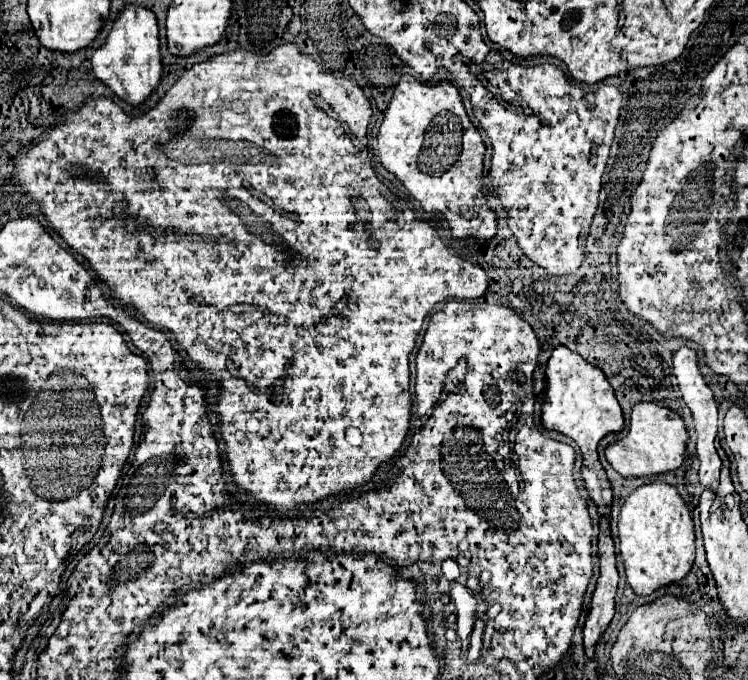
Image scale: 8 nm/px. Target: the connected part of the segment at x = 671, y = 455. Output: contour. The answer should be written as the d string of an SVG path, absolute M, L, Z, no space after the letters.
M639 402L631 412L629 434L605 450L607 462L625 478L657 476L677 470L685 460L689 432L679 414L651 402Z

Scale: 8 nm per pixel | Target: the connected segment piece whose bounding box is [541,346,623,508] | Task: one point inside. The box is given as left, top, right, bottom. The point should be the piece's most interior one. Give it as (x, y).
(580, 403)

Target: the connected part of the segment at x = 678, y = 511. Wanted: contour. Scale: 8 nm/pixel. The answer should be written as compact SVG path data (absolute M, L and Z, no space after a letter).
M651 482L637 488L619 514L619 548L625 562L627 584L639 596L683 580L695 560L695 530L689 508L667 482Z

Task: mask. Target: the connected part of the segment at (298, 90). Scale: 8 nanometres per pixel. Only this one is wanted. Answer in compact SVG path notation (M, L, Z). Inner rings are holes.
M295 44L279 46L275 52L267 56L245 50L233 50L215 56L211 62L203 62L187 70L183 78L179 78L179 84L175 84L165 94L165 98L141 118L127 116L109 98L89 98L73 114L73 120L45 130L47 138L41 138L37 144L31 142L29 146L23 148L23 154L15 158L15 182L41 204L41 212L55 228L55 232L63 236L63 240L73 250L77 250L89 260L91 268L113 290L115 298L133 306L147 322L171 330L177 336L177 342L187 350L190 358L197 356L197 352L199 354L203 352L209 354L209 358L217 358L221 362L227 362L227 358L231 358L233 364L237 364L237 368L227 368L225 364L227 376L223 370L225 380L221 390L225 392L221 400L223 404L221 412L225 412L229 404L241 404L241 400L249 404L249 400L277 400L277 396L281 396L281 404L273 404L273 408L265 412L265 420L257 420L257 424L253 424L253 428L245 428L245 432L241 432L241 428L225 428L221 420L219 423L223 442L227 446L229 468L235 482L257 500L263 500L275 512L297 510L301 506L319 502L329 494L349 492L357 486L363 486L365 482L371 480L381 462L397 454L407 436L411 418L409 354L413 351L425 316L429 314L429 310L433 310L437 304L449 298L471 300L481 298L487 292L487 274L483 268L465 262L459 256L453 256L445 248L445 244L437 236L436 228L430 225L430 222L422 219L407 222L405 212L399 210L398 213L393 207L395 196L376 176L369 150L365 145L369 120L371 104L361 92L361 88L343 74L325 74L319 64L311 56L301 54ZM357 143L364 146L358 148ZM195 160L213 162L213 166L209 168L207 164L203 164L201 168L199 164L199 168L193 168ZM427 238L431 242L431 248L413 246L425 242ZM243 304L257 306L259 310L237 308ZM231 378L243 380L251 388L251 392L231 392ZM351 428L359 430L361 436L359 440L349 438Z

